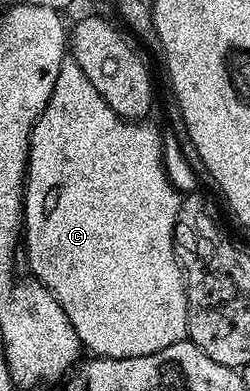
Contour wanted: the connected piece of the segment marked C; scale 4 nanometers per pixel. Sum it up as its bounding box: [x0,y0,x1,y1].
[24,58,187,359]

